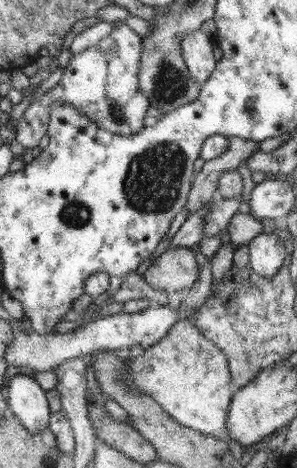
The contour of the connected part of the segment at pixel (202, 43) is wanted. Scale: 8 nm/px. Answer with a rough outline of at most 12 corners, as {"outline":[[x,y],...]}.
{"outline":[[201,31],[186,34],[182,57],[201,85],[217,59],[214,39]]}

